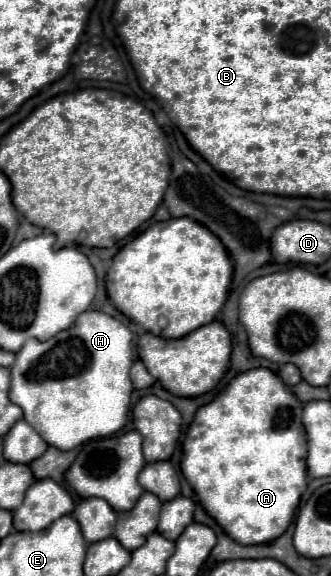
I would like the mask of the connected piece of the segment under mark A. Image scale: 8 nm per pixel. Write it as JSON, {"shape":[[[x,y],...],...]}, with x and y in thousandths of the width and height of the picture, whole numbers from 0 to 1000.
{"shape":[[[770,639],[770,642],[746,642],[734,649],[716,649],[656,691],[644,691],[631,701],[607,705],[595,712],[571,747],[565,747],[565,757],[553,764],[547,819],[553,819],[559,833],[577,840],[577,847],[589,852],[607,878],[619,882],[619,889],[637,899],[650,899],[650,906],[722,944],[801,944],[801,941],[819,941],[819,938],[843,934],[885,903],[885,892],[891,892],[891,882],[909,868],[909,858],[927,847],[927,806],[921,806],[921,799],[927,799],[927,750],[915,743],[909,719],[915,719],[915,701],[891,691],[879,674],[867,674],[867,667],[855,667],[855,660],[843,660],[843,653],[831,646],[819,646],[813,639]]]}

